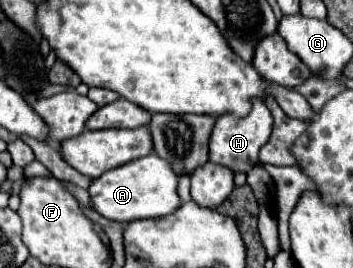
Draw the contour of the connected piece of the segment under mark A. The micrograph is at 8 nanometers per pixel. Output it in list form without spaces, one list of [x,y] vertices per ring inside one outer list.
[[[155,153],[141,157],[141,161],[131,161],[117,169],[105,171],[101,177],[91,181],[87,191],[91,197],[91,209],[117,223],[163,217],[173,213],[181,205],[181,199],[177,195],[177,175],[171,171],[169,163],[161,161],[161,157],[157,157]]]

